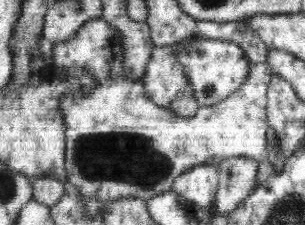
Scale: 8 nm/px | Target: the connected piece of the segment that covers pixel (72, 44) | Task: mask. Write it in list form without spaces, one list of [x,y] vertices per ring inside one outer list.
[[[95,19],[80,26],[76,36],[50,46],[54,51],[49,74],[58,80],[66,80],[72,69],[88,70],[99,83],[88,95],[83,90],[66,92],[60,96],[60,111],[66,127],[66,152],[64,167],[66,181],[78,189],[82,199],[98,199],[113,202],[120,198],[148,200],[171,189],[178,175],[196,165],[219,165],[223,159],[248,157],[258,162],[267,159],[266,132],[268,117],[266,96],[272,72],[266,63],[252,63],[246,81],[228,98],[212,106],[201,106],[195,115],[180,117],[168,107],[158,106],[146,93],[143,82],[131,82],[124,73],[124,39],[120,31],[110,23]]]

